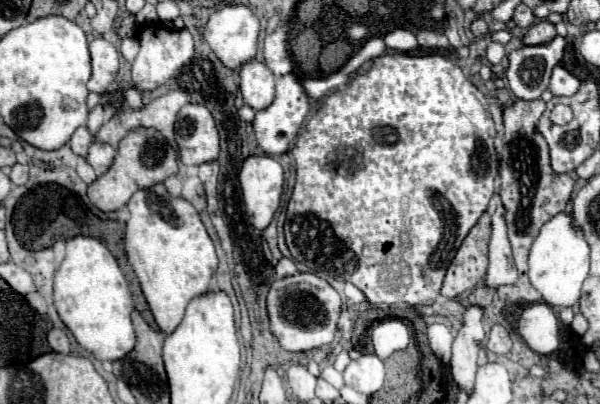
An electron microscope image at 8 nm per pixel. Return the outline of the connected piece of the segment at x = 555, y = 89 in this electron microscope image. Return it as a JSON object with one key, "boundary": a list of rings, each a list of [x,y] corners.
{"boundary":[[[558,64],[554,68],[554,72],[552,72],[552,78],[550,78],[550,86],[548,88],[552,90],[554,96],[572,96],[572,94],[576,94],[578,84],[580,84],[580,80],[574,74],[570,74],[566,68],[562,68]]]}

